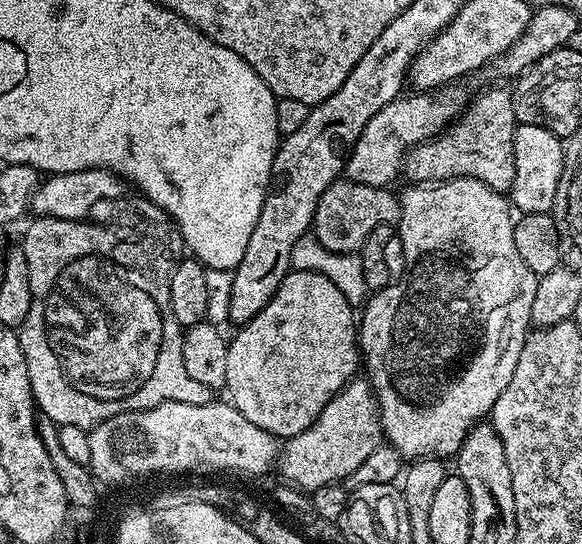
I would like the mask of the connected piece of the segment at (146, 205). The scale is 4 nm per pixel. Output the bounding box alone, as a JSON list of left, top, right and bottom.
[18,198,213,430]

